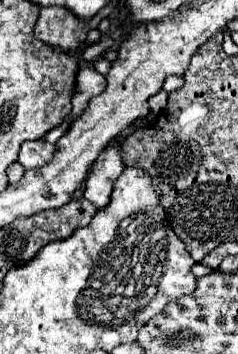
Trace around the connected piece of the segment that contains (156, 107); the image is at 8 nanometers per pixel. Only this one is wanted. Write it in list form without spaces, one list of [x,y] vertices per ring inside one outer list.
[[[159,90],[157,94],[153,94],[153,96],[149,98],[151,112],[155,112],[155,114],[159,114],[159,112],[165,108],[165,104],[167,104],[167,92],[165,92],[165,90]]]

